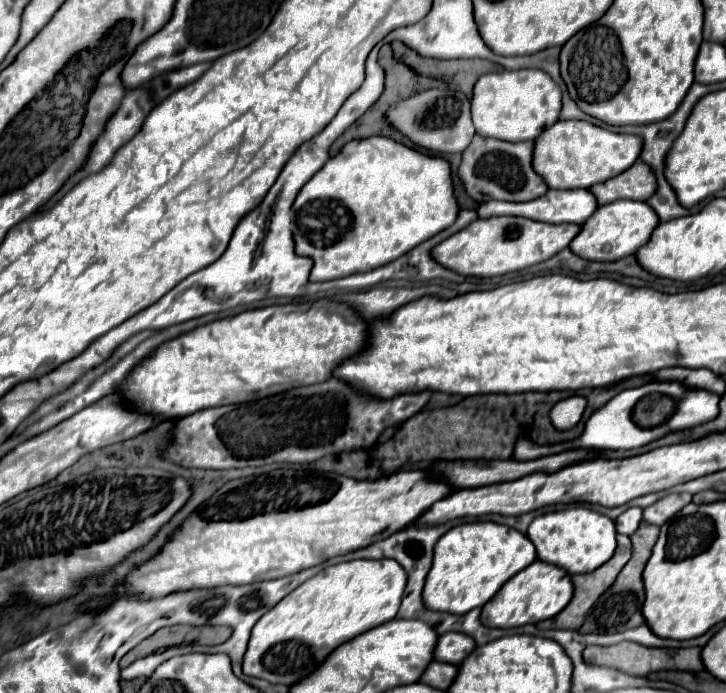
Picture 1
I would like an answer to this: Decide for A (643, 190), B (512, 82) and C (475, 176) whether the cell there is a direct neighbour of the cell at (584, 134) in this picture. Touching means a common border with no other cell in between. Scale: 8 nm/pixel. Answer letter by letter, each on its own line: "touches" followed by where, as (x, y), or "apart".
A: touches (615, 175)
B: touches (546, 129)
C: touches (535, 169)

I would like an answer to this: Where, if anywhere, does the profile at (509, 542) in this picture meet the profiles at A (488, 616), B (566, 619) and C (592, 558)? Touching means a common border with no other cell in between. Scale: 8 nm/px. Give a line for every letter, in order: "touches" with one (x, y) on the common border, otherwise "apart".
A: touches (507, 580)
B: apart
C: touches (533, 545)

